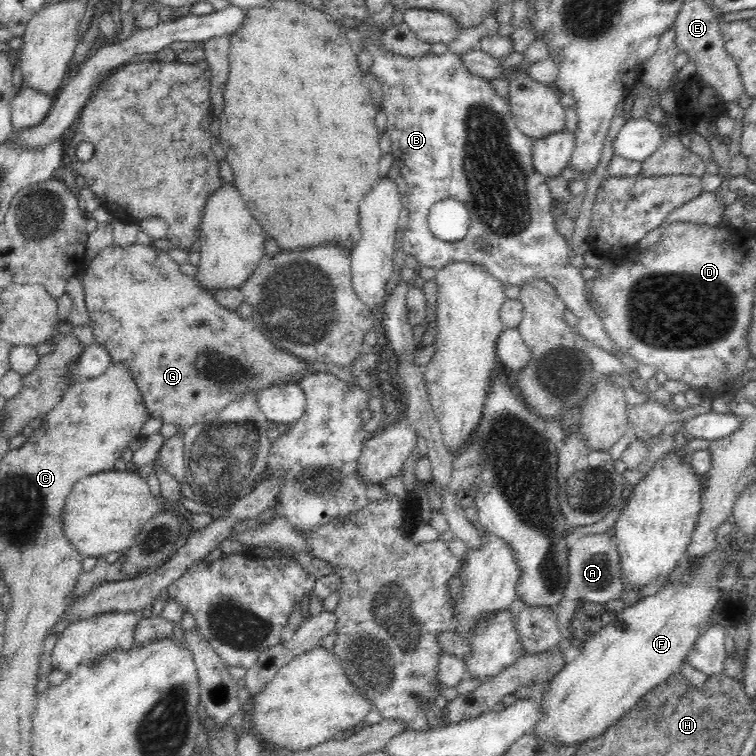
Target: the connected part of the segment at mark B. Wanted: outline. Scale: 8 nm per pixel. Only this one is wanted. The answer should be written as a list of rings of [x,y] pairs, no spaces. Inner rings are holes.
[[[372,25],[367,29],[352,27],[344,33],[355,51],[366,50],[372,56],[369,72],[382,85],[386,133],[391,139],[391,153],[401,168],[407,186],[408,206],[405,208],[408,210],[408,226],[400,232],[400,250],[415,256],[420,267],[437,271],[447,264],[460,261],[486,267],[502,285],[524,287],[531,279],[544,279],[554,286],[566,309],[578,317],[578,333],[586,341],[616,358],[623,356],[624,353],[606,334],[602,322],[586,299],[585,281],[578,268],[569,261],[566,239],[554,227],[551,211],[553,198],[546,178],[534,169],[534,141],[520,132],[507,101],[494,91],[490,81],[472,74],[461,57],[451,51],[439,55],[428,53],[423,57],[405,57],[392,53],[382,45],[384,32],[382,26]],[[446,198],[462,202],[469,210],[471,225],[461,241],[446,242],[433,238],[427,223],[432,205]]]

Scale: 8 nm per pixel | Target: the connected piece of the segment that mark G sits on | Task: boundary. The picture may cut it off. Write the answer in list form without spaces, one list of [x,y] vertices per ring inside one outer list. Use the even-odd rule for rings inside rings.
[[[113,243],[104,248],[96,257],[87,263],[84,269],[84,299],[86,309],[92,322],[92,333],[94,343],[101,345],[106,349],[112,363],[120,363],[130,368],[131,375],[137,384],[138,390],[142,395],[142,400],[146,405],[151,418],[162,419],[163,424],[173,424],[180,429],[201,424],[210,420],[215,420],[233,400],[238,396],[244,396],[246,392],[258,392],[263,388],[268,388],[276,384],[290,383],[292,376],[296,372],[304,372],[308,368],[308,363],[303,362],[298,356],[291,356],[290,352],[277,348],[252,319],[242,318],[236,312],[223,308],[218,301],[214,299],[213,294],[203,290],[196,279],[186,276],[180,271],[180,265],[166,253],[166,251],[157,250],[153,247],[142,245],[140,243],[131,244],[123,248]]]

